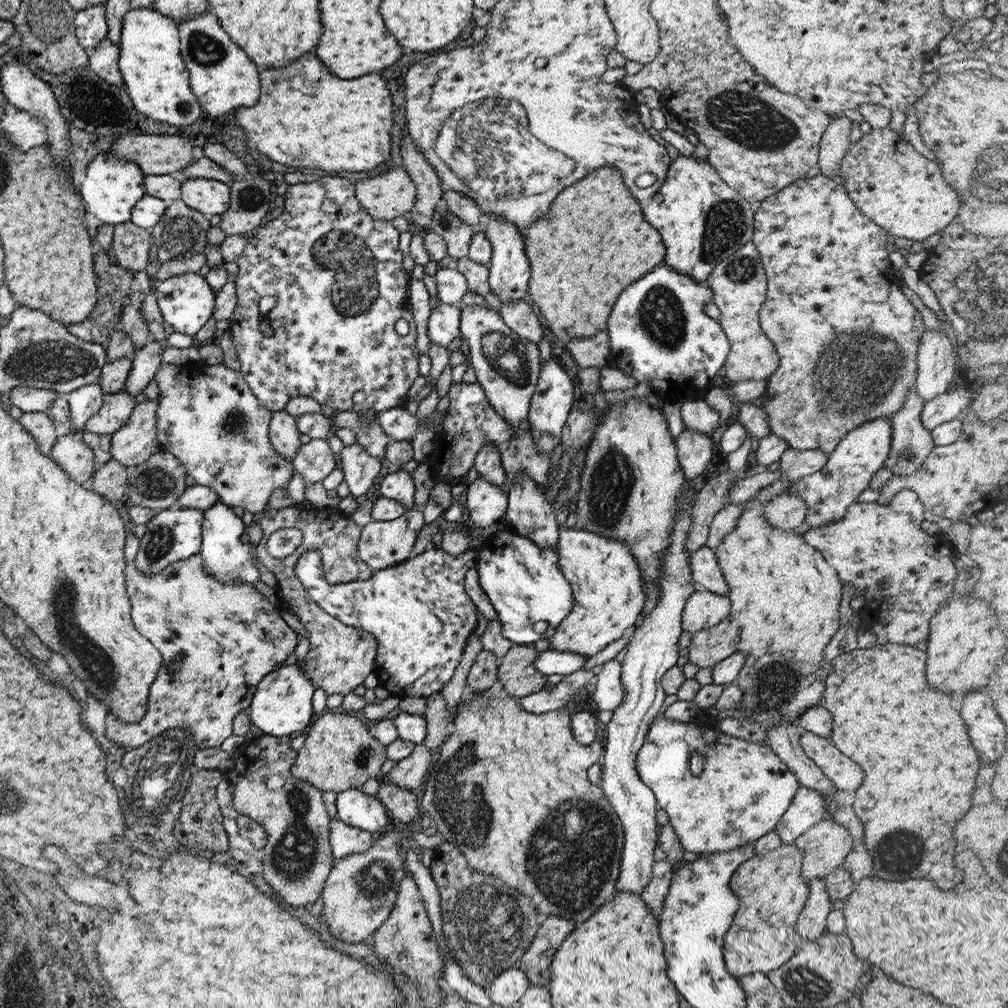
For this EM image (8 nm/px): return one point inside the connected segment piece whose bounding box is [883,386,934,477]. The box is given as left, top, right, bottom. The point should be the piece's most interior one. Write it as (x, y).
(910, 443)

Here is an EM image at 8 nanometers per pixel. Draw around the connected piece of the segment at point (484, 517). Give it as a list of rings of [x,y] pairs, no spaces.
[[[479,475],[467,484],[464,511],[473,524],[473,534],[503,518],[507,506],[505,488],[492,485]]]

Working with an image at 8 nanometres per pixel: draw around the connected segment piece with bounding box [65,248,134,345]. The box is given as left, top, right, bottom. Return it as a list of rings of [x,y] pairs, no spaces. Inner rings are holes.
[[[96,248],[93,255],[95,261],[95,274],[97,274],[97,300],[87,318],[75,324],[66,325],[66,330],[73,336],[93,344],[105,345],[112,329],[117,327],[120,320],[120,313],[123,309],[123,301],[126,301],[130,291],[134,288],[133,273],[121,268],[117,263],[109,263],[109,254],[102,249]]]

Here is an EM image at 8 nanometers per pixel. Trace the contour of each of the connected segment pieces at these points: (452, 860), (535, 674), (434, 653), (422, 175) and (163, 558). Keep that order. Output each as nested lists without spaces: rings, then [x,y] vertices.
[[[447,842],[433,849],[433,858],[428,867],[440,892],[442,934],[446,937],[446,946],[452,958],[463,969],[464,975],[471,982],[482,987],[490,986],[491,980],[501,971],[516,966],[522,954],[530,945],[533,945],[533,935],[540,927],[540,924],[537,923],[535,905],[528,896],[514,891],[507,884],[501,883],[499,879],[471,868],[463,854]]]
[[[512,644],[509,647],[499,659],[496,670],[496,678],[501,680],[505,693],[521,698],[546,686],[547,677],[534,667],[539,653],[532,645]]]
[[[435,545],[416,554],[395,566],[372,571],[367,580],[357,580],[345,584],[332,584],[322,576],[322,564],[319,552],[303,552],[295,562],[295,577],[307,592],[308,598],[329,617],[355,630],[372,634],[376,640],[375,662],[372,672],[377,676],[377,686],[388,692],[389,697],[427,698],[440,692],[453,674],[467,638],[477,625],[477,614],[472,600],[464,590],[464,575],[475,566],[479,549],[465,550],[459,556],[447,556],[447,553]]]
[[[407,129],[402,132],[401,142],[402,166],[415,185],[415,196],[412,208],[408,211],[409,223],[417,225],[423,231],[429,229],[431,214],[437,206],[437,201],[442,198],[439,177],[433,167],[415,148],[411,138],[407,136]]]
[[[175,507],[160,510],[144,524],[145,532],[138,539],[138,550],[135,556],[135,569],[143,575],[155,575],[163,568],[187,559],[200,552],[201,523],[203,511],[196,508],[177,509]]]

